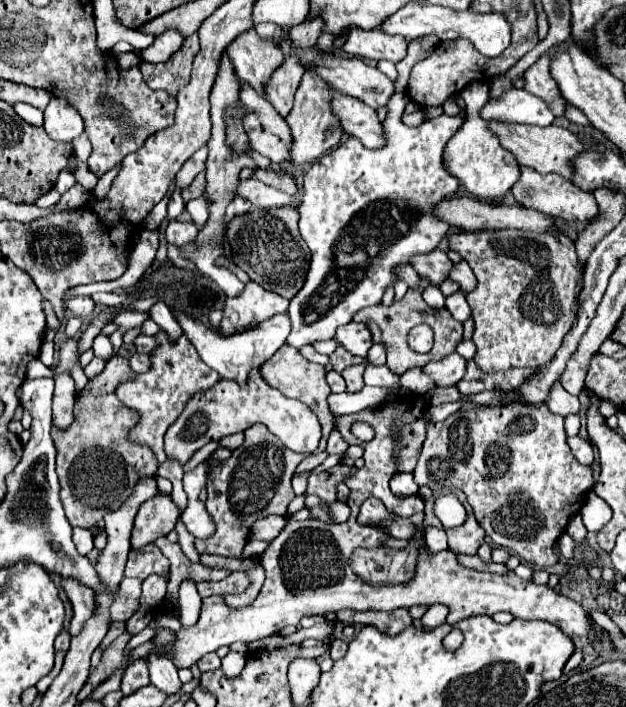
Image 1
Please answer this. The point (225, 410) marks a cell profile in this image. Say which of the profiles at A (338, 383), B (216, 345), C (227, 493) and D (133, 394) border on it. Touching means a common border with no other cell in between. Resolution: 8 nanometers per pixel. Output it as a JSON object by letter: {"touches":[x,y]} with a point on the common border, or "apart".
{"A":"apart","B":{"touches":[237,381]},"C":{"touches":[276,437]},"D":{"touches":[181,413]}}

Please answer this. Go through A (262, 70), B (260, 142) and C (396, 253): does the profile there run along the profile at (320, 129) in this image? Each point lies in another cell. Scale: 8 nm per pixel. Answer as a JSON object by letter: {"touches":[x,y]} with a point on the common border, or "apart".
{"A":"apart","B":{"touches":[291,138]},"C":{"touches":[329,151]}}

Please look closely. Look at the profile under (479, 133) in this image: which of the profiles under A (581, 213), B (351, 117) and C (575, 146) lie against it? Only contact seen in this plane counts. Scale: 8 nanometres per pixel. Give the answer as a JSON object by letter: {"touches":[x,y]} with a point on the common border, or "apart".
{"A":{"touches":[517,179]},"B":"apart","C":{"touches":[502,145]}}

